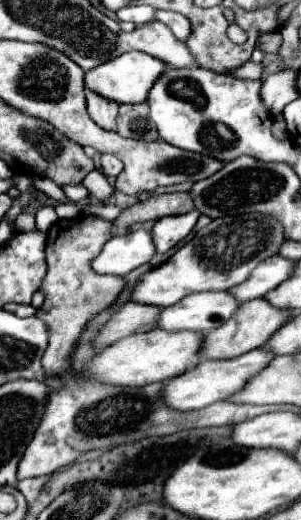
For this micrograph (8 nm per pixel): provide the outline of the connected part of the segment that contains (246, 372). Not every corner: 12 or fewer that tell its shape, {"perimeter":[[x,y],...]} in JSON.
{"perimeter":[[255,348],[203,360],[165,382],[161,400],[179,412],[225,400],[273,354]]}

